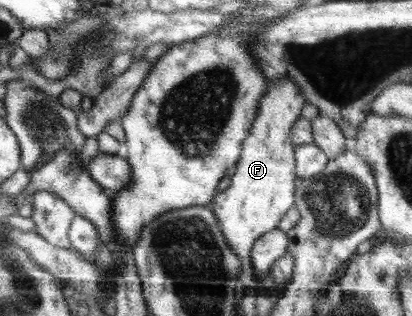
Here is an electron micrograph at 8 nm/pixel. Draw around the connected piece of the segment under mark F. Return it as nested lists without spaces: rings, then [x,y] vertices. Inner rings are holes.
[[[281,76],[281,80],[270,82],[267,92],[261,96],[261,103],[257,108],[257,116],[253,120],[253,126],[249,130],[249,136],[243,140],[240,158],[237,160],[237,171],[231,177],[231,185],[223,192],[218,192],[212,200],[209,208],[213,211],[217,221],[220,223],[223,236],[226,238],[229,248],[237,254],[241,260],[241,273],[237,275],[239,289],[257,286],[258,277],[251,265],[251,249],[253,243],[265,233],[277,228],[277,224],[286,215],[286,212],[294,206],[296,189],[296,167],[295,167],[295,144],[291,141],[291,127],[297,118],[301,117],[301,111],[305,105],[305,94],[297,88],[297,84],[289,76]]]

